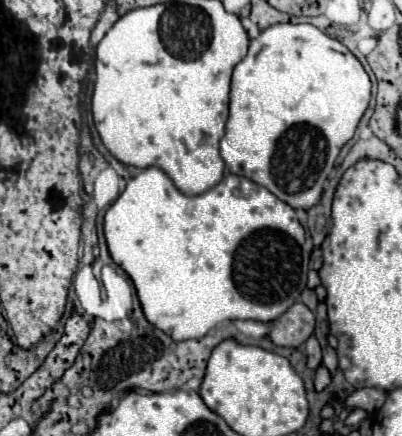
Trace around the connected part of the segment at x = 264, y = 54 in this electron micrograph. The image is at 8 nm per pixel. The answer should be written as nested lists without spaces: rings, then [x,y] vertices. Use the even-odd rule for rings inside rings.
[[[286,22],[286,24],[274,24],[272,28],[266,28],[260,32],[258,38],[250,40],[250,50],[248,54],[244,56],[244,60],[234,68],[234,74],[232,74],[232,88],[230,88],[230,116],[228,116],[228,122],[225,125],[225,134],[220,142],[220,156],[224,158],[228,170],[232,174],[238,174],[238,176],[246,176],[250,178],[252,182],[268,188],[276,198],[284,200],[288,206],[292,206],[294,210],[302,208],[302,210],[308,210],[312,208],[314,204],[318,204],[320,196],[322,196],[322,186],[324,186],[324,180],[328,178],[330,170],[334,168],[334,162],[340,154],[340,148],[354,136],[356,132],[356,126],[362,118],[362,114],[366,112],[368,108],[368,102],[370,102],[370,78],[366,74],[366,70],[362,68],[362,64],[356,60],[356,56],[338,40],[326,36],[324,32],[320,32],[316,26],[312,24],[292,24],[292,22]]]

